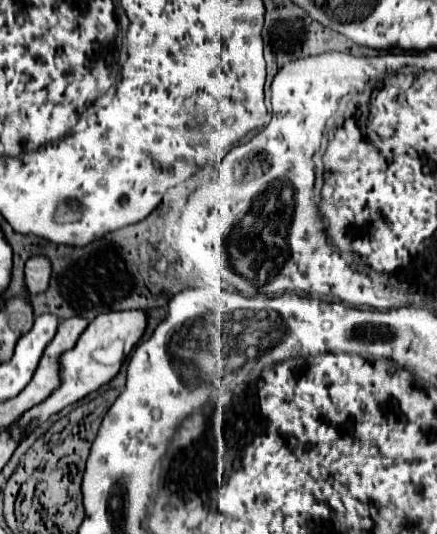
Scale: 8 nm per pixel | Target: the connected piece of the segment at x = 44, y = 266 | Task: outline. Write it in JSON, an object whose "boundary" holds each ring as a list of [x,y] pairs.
{"boundary":[[[32,257],[26,261],[26,289],[30,295],[44,293],[48,289],[50,263],[46,257]]]}

